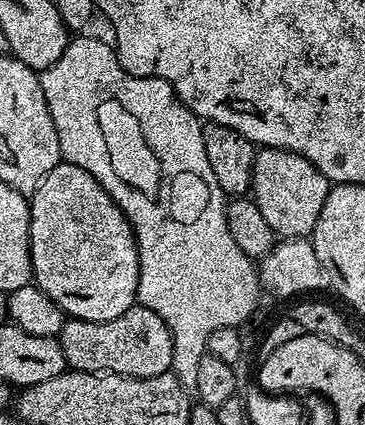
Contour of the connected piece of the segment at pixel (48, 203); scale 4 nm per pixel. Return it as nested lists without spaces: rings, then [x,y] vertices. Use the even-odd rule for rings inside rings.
[[[65,161],[57,163],[52,173],[40,181],[28,202],[33,282],[48,293],[69,318],[112,321],[112,317],[120,317],[120,313],[135,306],[138,298],[138,242],[134,240],[134,230],[126,215],[92,173]]]

